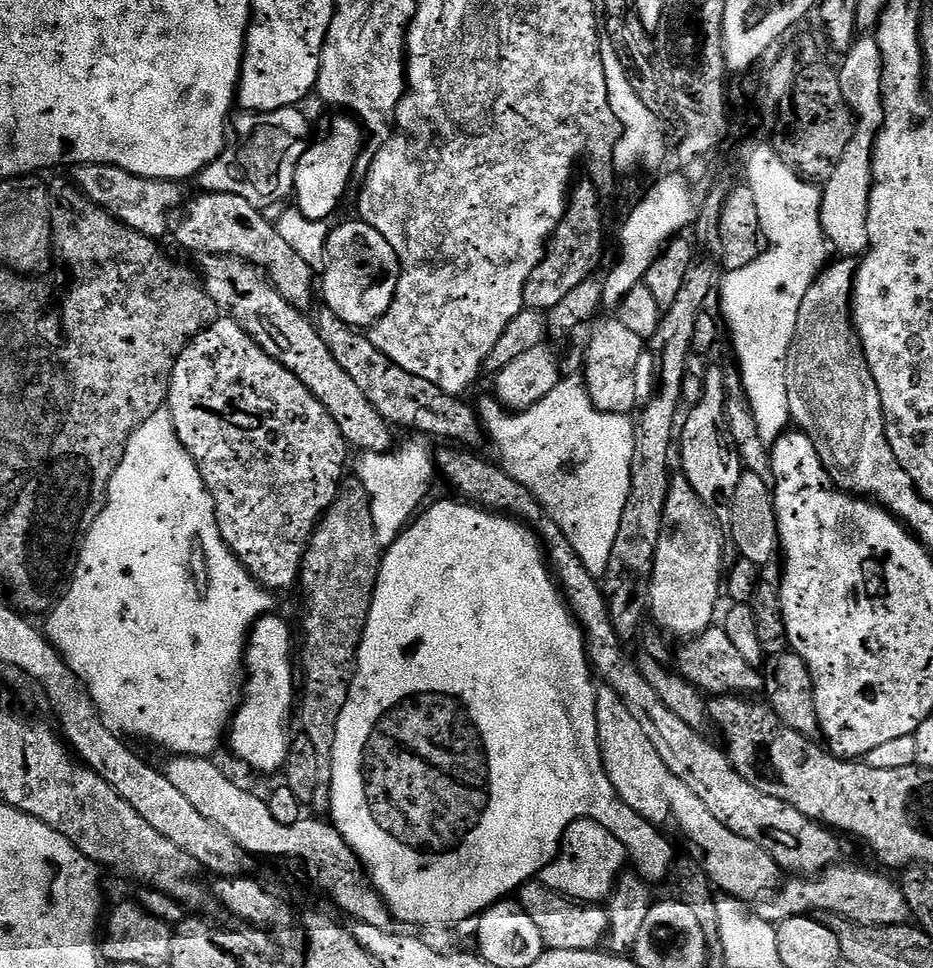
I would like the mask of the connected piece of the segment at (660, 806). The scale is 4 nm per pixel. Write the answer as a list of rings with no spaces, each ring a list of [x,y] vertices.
[[[597,687],[596,717],[600,757],[610,778],[610,786],[618,790],[618,798],[622,798],[622,802],[626,802],[626,806],[630,806],[634,814],[642,814],[642,818],[646,818],[651,824],[676,824],[677,830],[697,848],[695,851],[706,874],[725,897],[741,902],[752,899],[755,901],[771,893],[781,883],[780,865],[774,862],[774,858],[770,858],[770,854],[766,854],[766,850],[762,850],[762,846],[722,826],[722,822],[718,822],[718,818],[714,818],[714,814],[706,810],[698,794],[694,794],[694,790],[690,790],[686,782],[674,778],[674,774],[666,770],[666,762],[662,762],[658,750],[654,750],[650,738],[646,738],[642,731],[641,724],[633,718],[630,710],[626,710],[626,702],[622,702],[622,698],[613,688]]]

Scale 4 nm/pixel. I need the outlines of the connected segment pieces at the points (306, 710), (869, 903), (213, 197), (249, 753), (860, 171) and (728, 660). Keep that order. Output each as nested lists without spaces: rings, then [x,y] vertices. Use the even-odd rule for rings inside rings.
[[[348,478],[341,483],[332,505],[324,512],[324,517],[317,524],[308,539],[308,549],[300,567],[299,587],[304,587],[304,676],[302,672],[302,699],[298,704],[298,720],[302,735],[310,738],[318,758],[318,790],[314,790],[311,811],[324,814],[332,806],[332,755],[334,738],[338,734],[338,718],[342,718],[342,706],[350,694],[350,686],[356,677],[356,659],[360,643],[366,630],[370,606],[380,573],[382,549],[374,530],[371,518],[371,500],[366,487],[355,478]]]
[[[840,867],[825,868],[811,878],[785,879],[779,890],[765,895],[755,905],[755,915],[773,926],[791,916],[807,916],[817,912],[838,914],[851,924],[860,924],[864,928],[889,928],[892,924],[909,923],[906,898],[895,879],[887,880],[876,872],[866,872],[862,868]]]
[[[204,192],[197,200],[191,200],[187,201],[184,217],[176,228],[176,240],[186,251],[205,256],[242,258],[265,273],[290,306],[308,310],[312,304],[313,270],[306,259],[282,238],[277,225],[264,217],[261,209],[246,202],[246,198],[238,198],[238,194]]]
[[[277,614],[263,616],[257,620],[251,630],[246,645],[246,679],[242,684],[242,699],[230,721],[226,733],[226,744],[232,747],[232,752],[244,764],[249,764],[256,772],[279,773],[284,766],[288,753],[288,719],[293,719],[294,705],[298,700],[298,676],[292,673],[292,632],[288,624]]]
[[[864,34],[853,44],[852,49],[843,57],[844,65],[839,65],[838,71],[842,82],[842,94],[850,106],[856,125],[852,131],[850,143],[846,146],[846,154],[842,154],[842,162],[834,169],[834,174],[823,181],[820,194],[820,221],[824,236],[833,249],[840,251],[844,258],[860,258],[867,253],[868,247],[868,207],[872,193],[872,147],[876,145],[878,134],[884,125],[884,95],[882,94],[882,72],[884,63],[880,47],[875,35]]]
[[[722,626],[707,628],[701,636],[695,637],[691,642],[684,644],[674,656],[675,667],[679,675],[685,678],[694,687],[699,688],[702,693],[709,697],[730,696],[733,694],[756,694],[765,687],[766,680],[760,668],[752,668],[742,654],[730,642],[730,637],[726,635],[726,630]],[[761,674],[761,676],[760,676]]]

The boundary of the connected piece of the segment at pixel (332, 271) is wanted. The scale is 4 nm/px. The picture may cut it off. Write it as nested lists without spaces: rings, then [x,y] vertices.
[[[359,218],[348,220],[331,229],[327,236],[327,264],[322,273],[324,279],[323,303],[342,322],[351,324],[357,330],[371,329],[390,310],[390,302],[394,302],[394,294],[398,290],[398,278],[400,277],[400,259],[369,224],[365,224]]]

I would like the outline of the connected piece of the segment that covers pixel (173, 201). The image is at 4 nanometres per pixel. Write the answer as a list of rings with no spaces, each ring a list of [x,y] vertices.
[[[78,164],[71,169],[71,179],[78,191],[90,202],[94,202],[104,212],[109,212],[130,230],[159,241],[160,235],[168,228],[168,219],[176,207],[185,203],[186,195],[179,183],[174,180],[151,180],[138,174],[130,174],[113,164]]]

